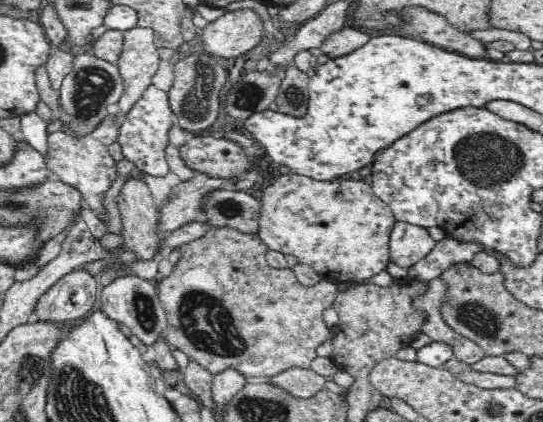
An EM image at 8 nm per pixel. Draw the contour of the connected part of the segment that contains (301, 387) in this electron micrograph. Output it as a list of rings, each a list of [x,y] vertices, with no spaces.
[[[289,368],[284,372],[269,378],[271,383],[281,386],[282,389],[289,391],[291,395],[299,398],[311,398],[315,396],[323,386],[325,377],[307,368]]]

